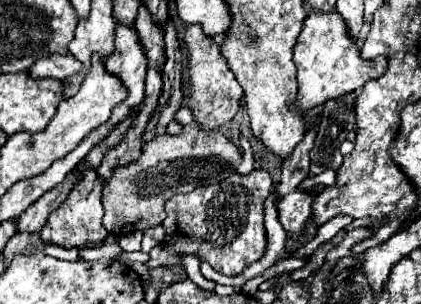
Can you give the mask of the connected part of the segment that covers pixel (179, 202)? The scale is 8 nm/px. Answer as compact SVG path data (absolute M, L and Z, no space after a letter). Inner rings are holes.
M259 168L251 174L233 174L223 182L199 186L187 194L175 194L165 202L165 238L151 248L147 268L177 266L181 264L177 254L195 254L225 276L241 274L265 254L267 236L263 226L263 202L269 196L271 184L269 172Z

